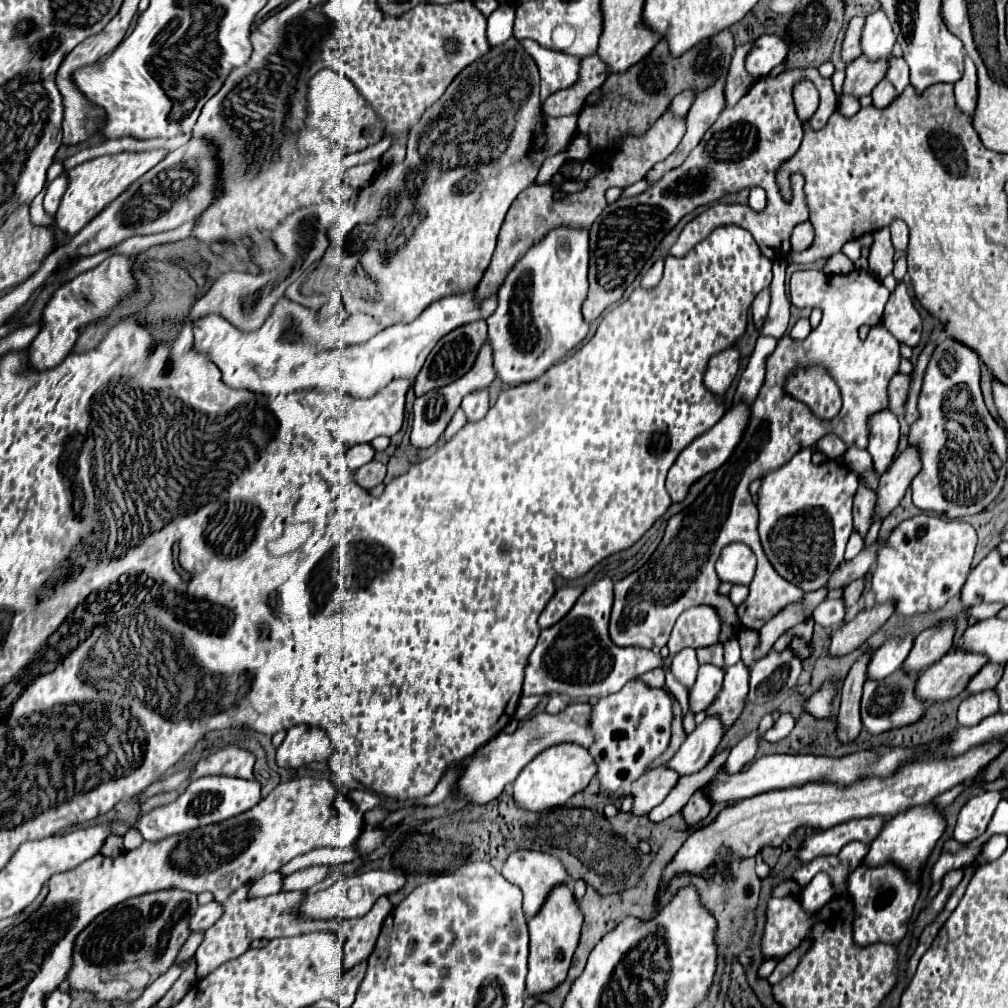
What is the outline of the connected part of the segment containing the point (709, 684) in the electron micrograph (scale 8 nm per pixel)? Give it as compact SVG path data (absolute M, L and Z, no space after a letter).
M702 664L700 666L696 684L690 690L692 712L706 710L712 704L712 700L716 698L716 694L722 688L722 680L724 680L724 668L718 668L714 664Z

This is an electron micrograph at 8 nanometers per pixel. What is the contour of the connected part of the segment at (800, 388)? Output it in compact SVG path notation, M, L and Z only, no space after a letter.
M820 366L798 368L786 382L786 392L808 404L818 418L832 418L840 408L840 390L830 374Z

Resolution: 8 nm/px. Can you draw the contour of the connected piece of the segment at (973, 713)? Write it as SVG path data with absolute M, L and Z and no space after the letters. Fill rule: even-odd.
M984 690L978 694L970 694L960 702L958 708L958 724L960 726L974 726L978 720L998 712L998 696L994 690Z

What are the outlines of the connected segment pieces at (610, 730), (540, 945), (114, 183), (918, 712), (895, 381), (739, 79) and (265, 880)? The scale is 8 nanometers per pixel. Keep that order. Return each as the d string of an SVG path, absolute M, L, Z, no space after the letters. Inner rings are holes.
M640 678L630 680L620 692L600 698L592 706L590 728L594 728L594 744L588 752L598 764L596 778L602 788L616 792L642 776L648 766L670 746L670 730L674 720L674 696L666 688L650 688Z
M560 884L558 888L554 888L554 892L550 892L550 896L546 896L546 904L542 904L542 910L538 910L538 914L528 920L530 958L528 958L526 988L530 994L548 992L556 988L560 982L564 982L572 962L572 954L578 946L580 928L582 928L582 910L574 898L574 890L568 884Z
M164 150L150 152L120 152L110 156L98 156L70 170L70 184L56 212L56 226L64 230L68 236L74 236L94 218L98 216L116 196L120 196L134 180L146 174L164 158Z
M902 670L894 672L894 676L886 676L886 680L876 680L876 682L866 682L864 684L864 694L862 694L862 704L860 704L860 714L862 714L862 724L870 734L882 734L894 728L908 726L924 714L924 704L914 696L914 682L918 676L908 676Z
M894 374L890 384L888 384L888 400L890 400L890 410L900 412L908 394L908 376L906 374Z
M750 44L738 46L734 56L732 56L732 64L730 70L726 74L726 88L724 88L724 98L726 98L726 108L732 108L754 84L754 80L750 78L750 74L744 68L744 58L750 50Z
M270 872L266 876L262 876L258 882L252 884L250 888L250 896L268 896L268 894L276 894L282 890L284 884L284 874L282 872Z

